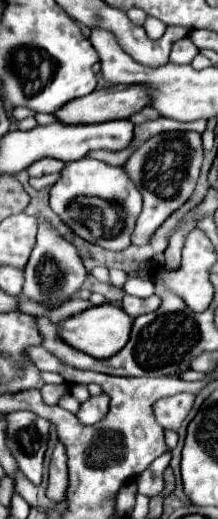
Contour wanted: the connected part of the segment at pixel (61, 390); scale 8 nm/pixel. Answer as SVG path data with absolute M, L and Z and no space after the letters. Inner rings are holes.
M43 385L43 389L41 389L43 401L45 401L47 405L57 405L59 397L65 395L65 393L69 393L69 389L67 389L65 385Z

